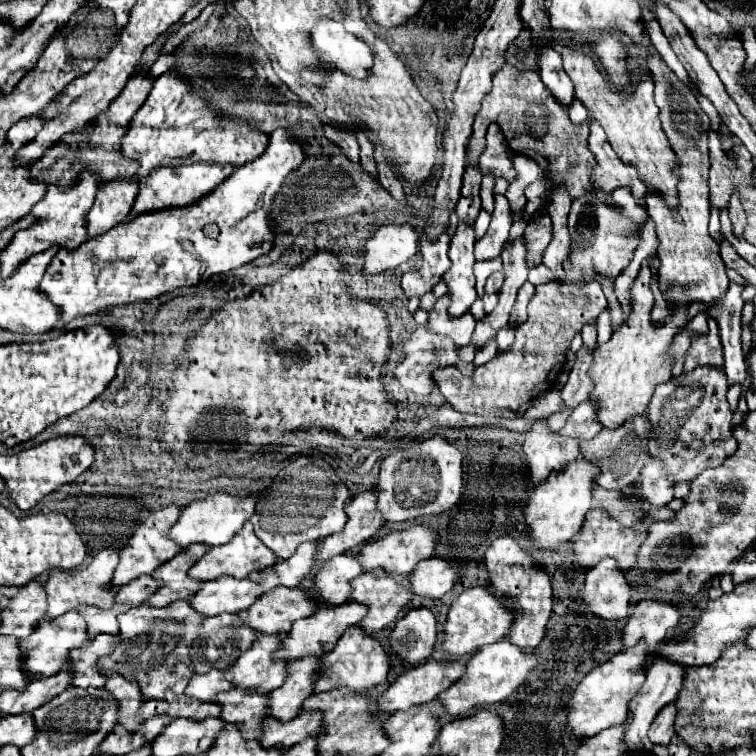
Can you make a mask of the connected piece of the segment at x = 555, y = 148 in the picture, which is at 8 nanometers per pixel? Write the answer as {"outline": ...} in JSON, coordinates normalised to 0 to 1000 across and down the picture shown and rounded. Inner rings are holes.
{"outline":[[[667,85],[664,93],[659,93],[653,98],[651,119],[648,119],[651,124],[648,122],[643,124],[643,132],[638,132],[638,143],[635,143],[630,159],[627,159],[627,172],[624,172],[624,190],[627,193],[619,190],[619,212],[630,214],[632,206],[640,201],[643,169],[646,169],[646,164],[656,161],[661,167],[661,172],[667,175],[667,180],[669,180],[669,175],[677,172],[680,183],[669,185],[669,188],[680,201],[685,196],[683,185],[690,188],[690,180],[706,180],[706,190],[701,190],[693,204],[706,209],[712,214],[712,220],[725,233],[735,230],[735,228],[749,228],[759,217],[759,235],[749,238],[749,249],[751,249],[757,265],[759,265],[759,259],[765,262],[765,257],[775,257],[783,249],[780,230],[783,230],[783,222],[786,222],[786,206],[775,193],[778,164],[757,167],[751,161],[749,143],[743,143],[743,138],[738,138],[738,132],[733,132],[733,127],[728,127],[728,119],[717,111],[709,93],[685,93],[677,85]],[[664,93],[667,93],[667,98],[664,98]]]}

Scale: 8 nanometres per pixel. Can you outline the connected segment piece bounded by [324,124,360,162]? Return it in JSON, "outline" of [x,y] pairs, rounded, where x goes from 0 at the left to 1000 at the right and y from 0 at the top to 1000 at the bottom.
{"outline":[[[439,164],[439,167],[429,167],[429,177],[437,188],[450,193],[452,204],[460,206],[466,214],[476,212],[476,193],[471,188],[471,180],[468,180],[466,169],[452,169],[447,164]]]}

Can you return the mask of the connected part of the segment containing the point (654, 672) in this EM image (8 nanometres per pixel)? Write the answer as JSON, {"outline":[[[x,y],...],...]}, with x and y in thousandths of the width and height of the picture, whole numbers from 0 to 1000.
{"outline":[[[870,865],[865,868],[865,873],[857,884],[857,892],[854,892],[854,905],[833,926],[833,947],[831,947],[828,971],[825,971],[831,992],[862,992],[862,981],[857,979],[857,963],[860,963],[865,947],[873,942],[873,937],[878,937],[881,931],[886,931],[897,923],[897,915],[902,913],[902,902],[905,902],[905,889],[907,889],[907,884],[902,878],[881,873]]]}

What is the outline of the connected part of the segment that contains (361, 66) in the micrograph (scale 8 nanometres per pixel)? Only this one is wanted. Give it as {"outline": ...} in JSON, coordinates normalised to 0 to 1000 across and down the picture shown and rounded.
{"outline":[[[426,26],[413,37],[413,61],[434,87],[444,87],[458,98],[481,103],[492,90],[487,61],[439,26]]]}

